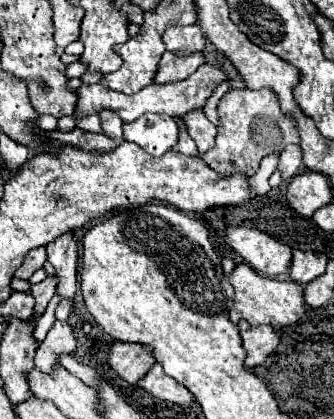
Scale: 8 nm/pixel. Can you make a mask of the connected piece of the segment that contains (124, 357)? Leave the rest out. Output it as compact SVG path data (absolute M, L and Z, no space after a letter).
M115 342L109 352L109 364L125 382L137 384L155 364L155 356L145 344Z

